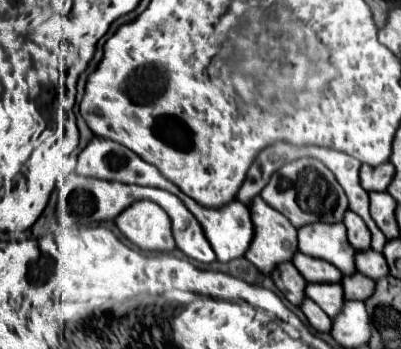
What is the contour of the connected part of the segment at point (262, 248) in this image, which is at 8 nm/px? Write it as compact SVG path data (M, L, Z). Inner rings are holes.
M253 197L249 205L253 217L253 241L245 257L265 275L269 275L279 263L291 261L295 253L295 243L285 245L287 241L297 241L297 229L277 213L273 207L265 205L261 197Z

